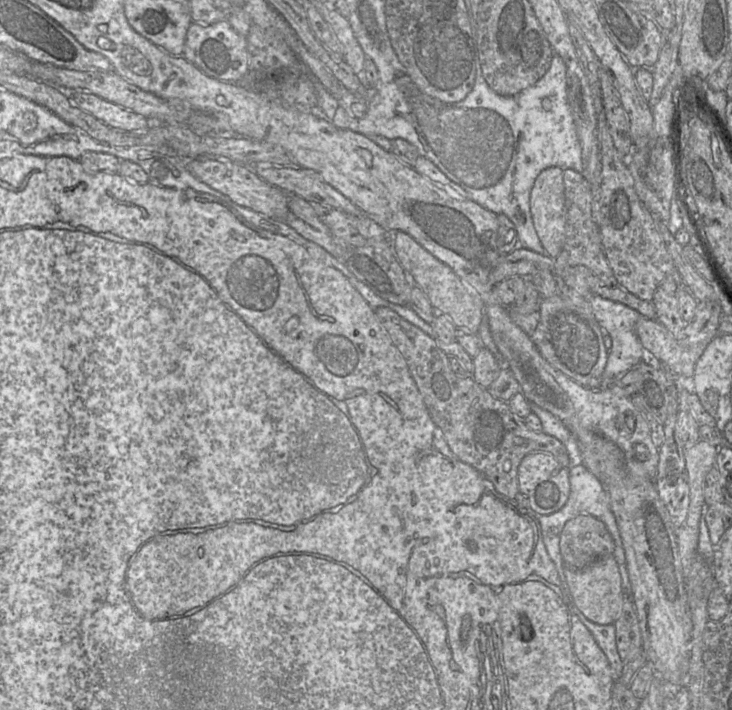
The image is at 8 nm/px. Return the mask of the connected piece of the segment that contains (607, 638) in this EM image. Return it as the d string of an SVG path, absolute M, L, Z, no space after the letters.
M576 612L576 614L606 655L613 671L614 679L615 681L618 680L622 673L624 664L617 650L614 624L596 624L587 619L582 613Z

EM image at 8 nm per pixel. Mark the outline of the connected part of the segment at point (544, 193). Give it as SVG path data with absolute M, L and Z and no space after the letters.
M549 167L537 176L530 193L530 211L545 254L552 259L557 258L562 250L566 231L566 203L562 168Z

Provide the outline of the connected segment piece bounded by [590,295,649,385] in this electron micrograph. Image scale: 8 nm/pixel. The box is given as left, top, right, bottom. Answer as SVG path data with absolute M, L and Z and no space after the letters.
M594 295L590 298L592 313L602 327L612 338L612 348L609 351L607 363L602 376L602 385L606 385L607 380L618 378L625 372L637 366L643 360L649 360L647 352L640 343L635 332L635 326L641 319L641 314L636 310L601 296Z

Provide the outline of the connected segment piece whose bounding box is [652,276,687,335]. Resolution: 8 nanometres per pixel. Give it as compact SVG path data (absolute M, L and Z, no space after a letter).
M667 276L654 293L652 303L656 311L656 320L674 335L680 333L687 325L679 313L675 294L678 284L673 276Z

